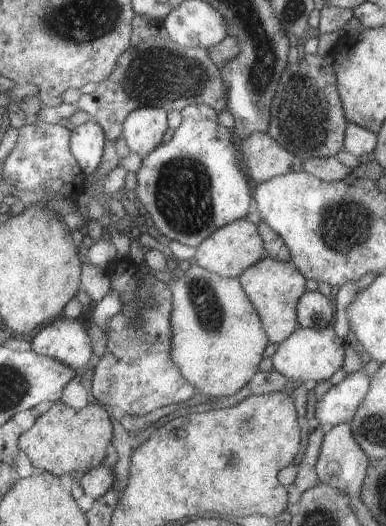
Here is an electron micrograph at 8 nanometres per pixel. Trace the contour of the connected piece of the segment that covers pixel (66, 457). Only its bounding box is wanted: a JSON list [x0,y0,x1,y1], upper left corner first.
[19,400,114,479]

